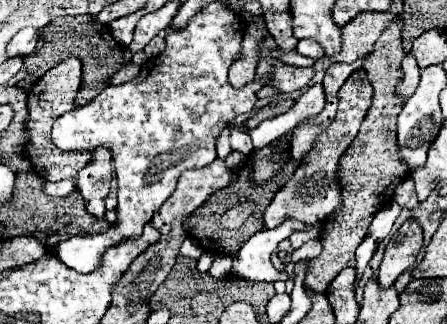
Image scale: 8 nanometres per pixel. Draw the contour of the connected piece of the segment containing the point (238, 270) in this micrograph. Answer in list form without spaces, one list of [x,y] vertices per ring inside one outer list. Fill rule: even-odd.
[[[285,220],[285,222],[279,224],[277,228],[263,229],[263,232],[253,234],[253,236],[243,244],[243,248],[239,250],[239,254],[233,258],[233,270],[231,270],[231,272],[233,272],[235,276],[239,276],[239,278],[245,278],[245,280],[251,281],[286,281],[289,277],[287,272],[279,271],[285,269],[286,263],[279,258],[278,251],[275,250],[278,244],[284,239],[287,239],[290,235],[291,238],[289,238],[289,242],[293,244],[293,250],[297,250],[297,248],[301,248],[307,240],[319,238],[319,236],[323,234],[321,224],[317,224],[313,230],[311,230],[311,228],[313,228],[313,224],[303,224],[303,222],[299,222],[299,220]],[[299,230],[311,230],[311,232],[299,232]],[[293,232],[295,232],[295,234],[292,234]]]

